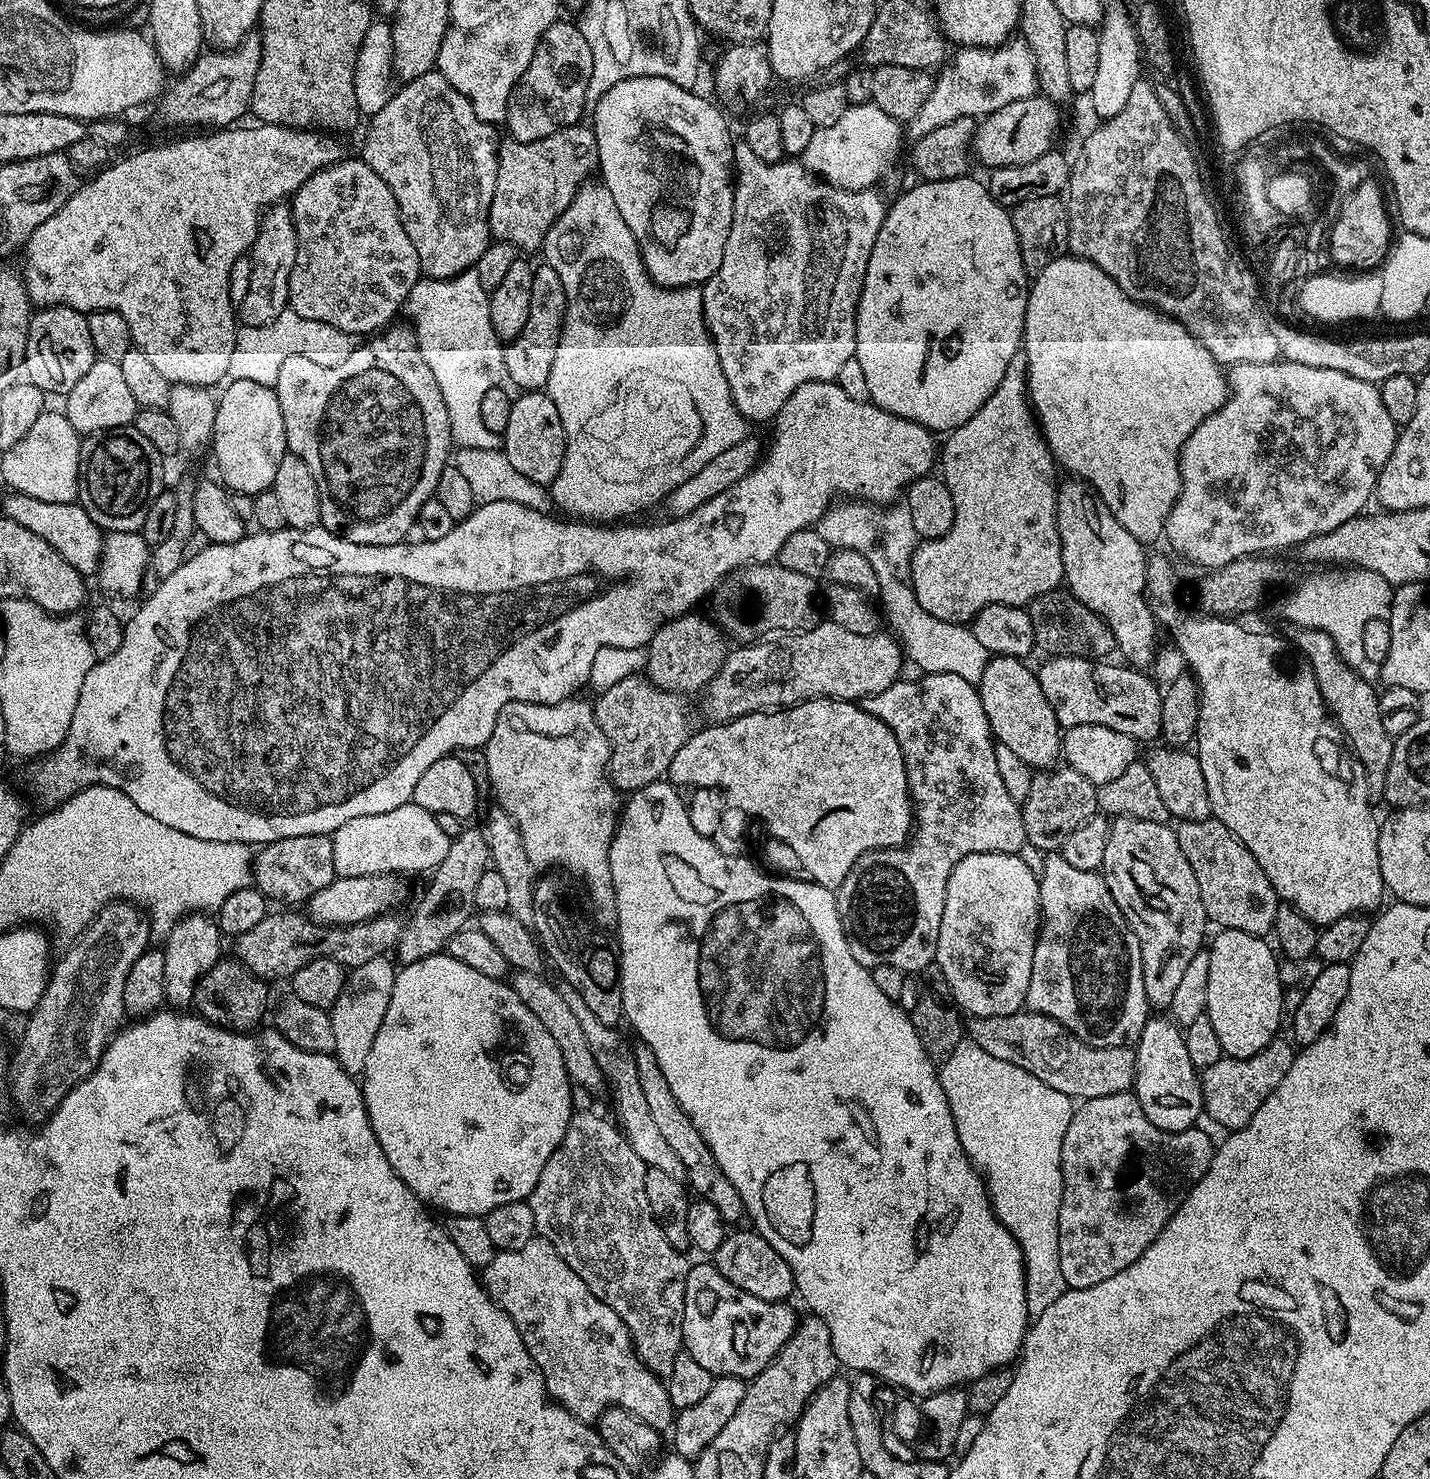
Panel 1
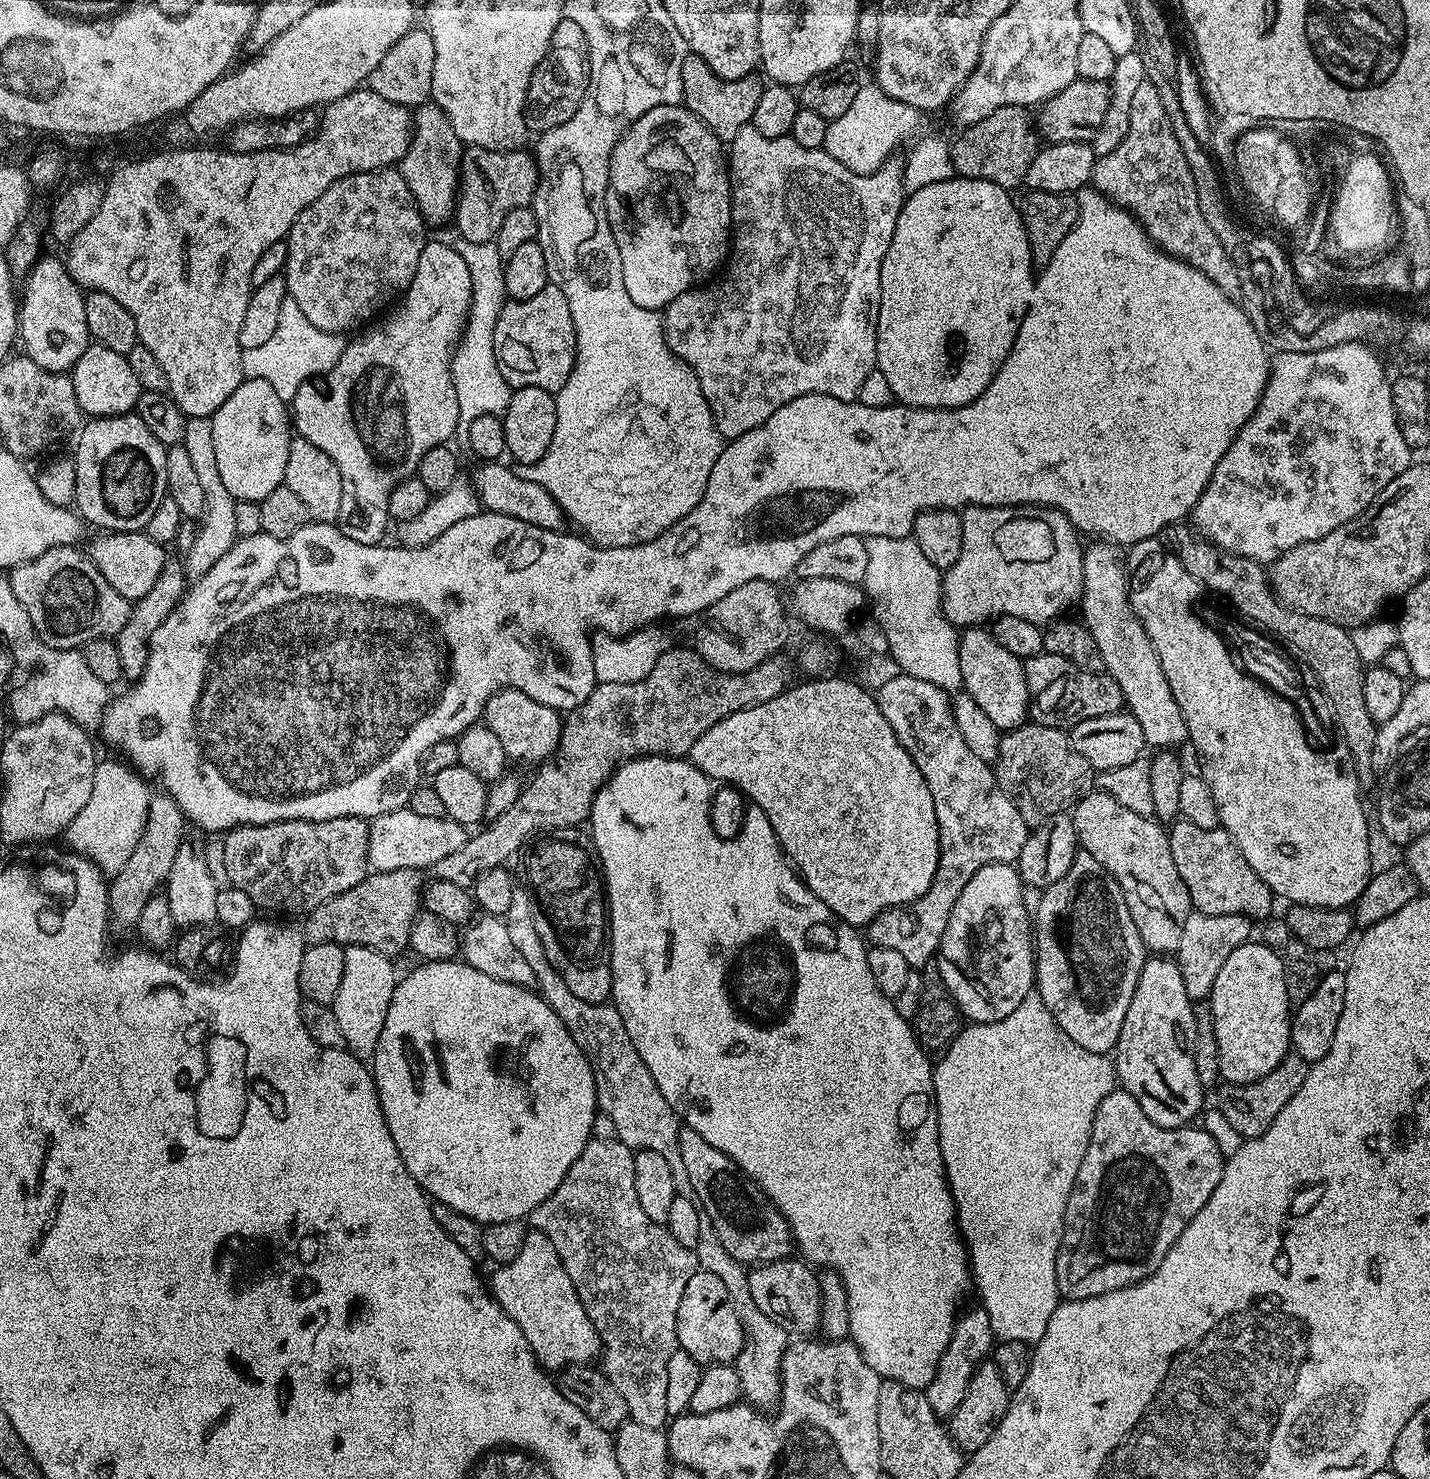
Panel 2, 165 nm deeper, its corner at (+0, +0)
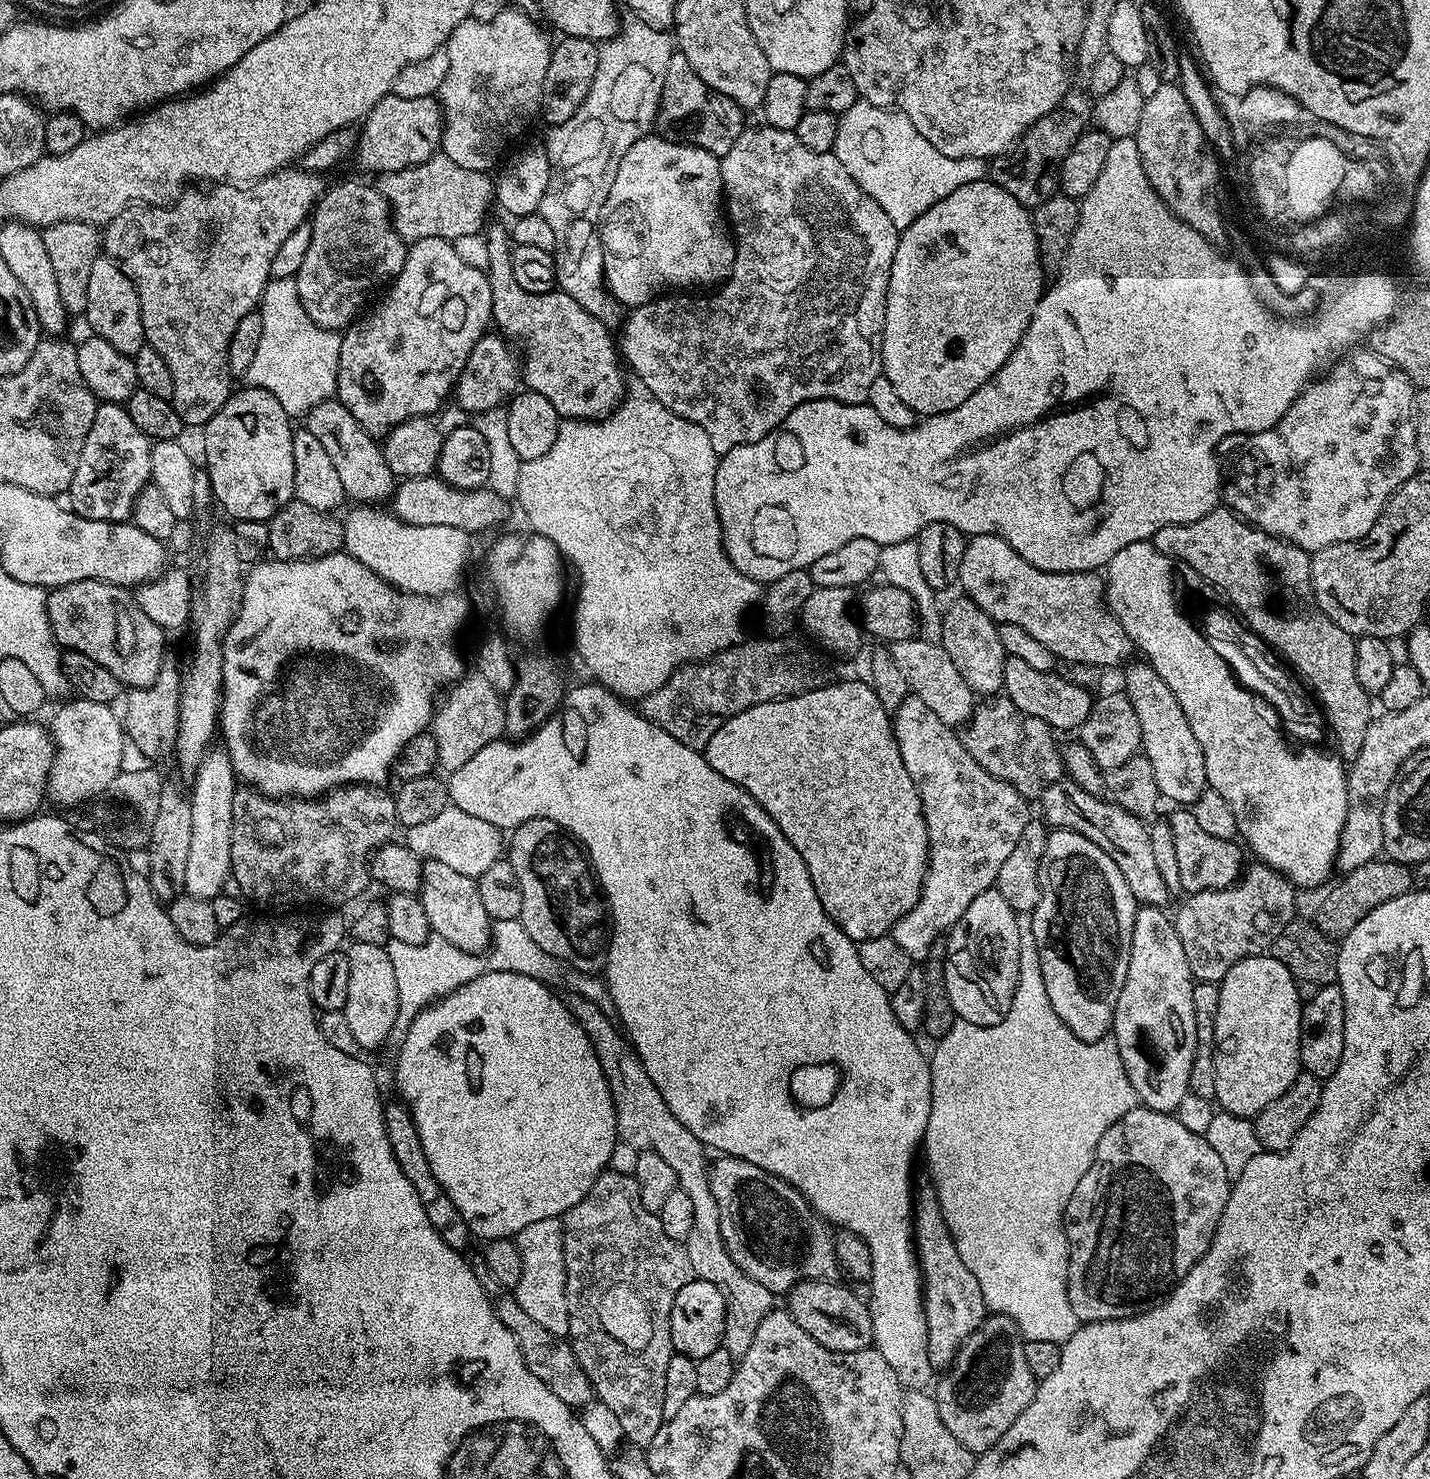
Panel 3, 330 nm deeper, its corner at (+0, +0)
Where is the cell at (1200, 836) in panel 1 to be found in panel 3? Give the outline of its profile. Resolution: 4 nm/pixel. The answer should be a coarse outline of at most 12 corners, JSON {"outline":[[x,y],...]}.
{"outline":[[1190,810],[1170,823],[1185,893],[1231,888],[1246,868],[1236,840],[1206,834]]}

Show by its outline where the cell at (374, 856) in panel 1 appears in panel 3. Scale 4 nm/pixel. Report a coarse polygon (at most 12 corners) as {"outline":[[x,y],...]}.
{"outline":[[451,806],[406,846],[473,878],[502,856],[501,829]]}

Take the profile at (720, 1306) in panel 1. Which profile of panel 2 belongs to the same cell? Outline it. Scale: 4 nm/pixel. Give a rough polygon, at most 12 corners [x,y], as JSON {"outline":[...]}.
{"outline":[[714,1274],[678,1302],[676,1342],[701,1366],[732,1364],[742,1322]]}

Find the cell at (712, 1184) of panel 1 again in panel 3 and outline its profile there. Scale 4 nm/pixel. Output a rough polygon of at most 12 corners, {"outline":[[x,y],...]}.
{"outline":[[737,1156],[708,1166],[726,1250],[784,1294],[837,1271],[833,1229]]}

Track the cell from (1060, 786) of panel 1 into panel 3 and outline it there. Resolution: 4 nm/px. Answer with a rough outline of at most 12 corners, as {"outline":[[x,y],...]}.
{"outline":[[1007,698],[977,707],[970,758],[1029,802],[1065,779],[1057,733]]}

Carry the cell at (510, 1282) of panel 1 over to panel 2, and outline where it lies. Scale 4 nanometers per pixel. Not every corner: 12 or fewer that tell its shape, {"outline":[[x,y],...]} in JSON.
{"outline":[[546,1234],[490,1280],[545,1370],[602,1345]]}

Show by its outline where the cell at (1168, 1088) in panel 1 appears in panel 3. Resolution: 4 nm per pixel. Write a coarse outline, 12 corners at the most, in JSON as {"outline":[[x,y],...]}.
{"outline":[[1137,907],[1110,1029],[1136,1099],[1190,1095],[1194,983],[1171,915]]}

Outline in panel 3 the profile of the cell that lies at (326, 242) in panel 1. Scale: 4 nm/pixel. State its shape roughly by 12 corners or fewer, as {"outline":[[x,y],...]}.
{"outline":[[375,183],[331,185],[294,278],[344,330],[396,279],[408,244]]}

